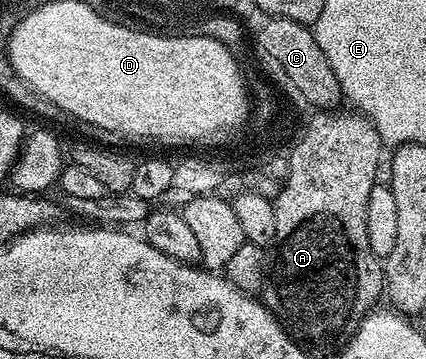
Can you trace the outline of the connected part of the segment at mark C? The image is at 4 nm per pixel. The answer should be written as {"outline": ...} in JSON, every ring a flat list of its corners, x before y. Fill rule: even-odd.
{"outline":[[272,17,263,20,258,34,253,34,254,53,262,60,264,68,270,72,270,77,278,85,287,85,295,89,304,100,318,111,330,111,343,104,342,88,336,79,336,74,324,59,324,51,320,51,320,43,316,43,314,30,311,26,301,25,292,19]]}

